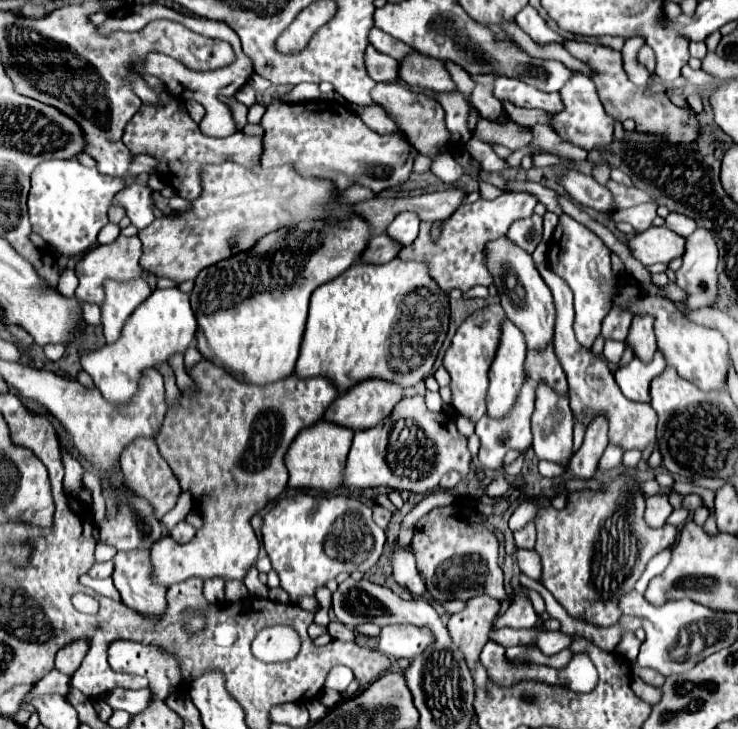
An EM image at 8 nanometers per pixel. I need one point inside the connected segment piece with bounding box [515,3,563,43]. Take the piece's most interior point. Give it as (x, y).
(528, 19)

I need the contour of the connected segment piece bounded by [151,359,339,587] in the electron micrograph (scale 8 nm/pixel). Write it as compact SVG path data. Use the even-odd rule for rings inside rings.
M207 359L197 363L189 371L189 375L199 387L195 401L185 401L181 407L169 409L155 441L159 453L177 475L181 489L191 491L205 525L185 545L179 545L167 535L151 547L153 579L167 587L191 577L201 577L203 581L213 577L221 577L225 581L245 581L249 569L255 565L259 555L259 541L249 521L259 509L263 509L271 499L279 497L285 491L289 477L285 467L285 453L291 441L297 437L301 429L323 419L325 411L335 401L339 391L327 377L301 379L297 375L289 375L275 383L253 385L235 379L231 373L227 373L221 367L215 367Z

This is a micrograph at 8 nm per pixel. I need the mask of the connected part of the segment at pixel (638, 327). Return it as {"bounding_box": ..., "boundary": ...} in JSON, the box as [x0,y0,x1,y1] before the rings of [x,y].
{"bounding_box":[629,315,657,361],"boundary":[[[635,315],[631,329],[629,329],[629,345],[633,347],[635,355],[649,361],[657,349],[655,343],[655,331],[653,331],[653,319],[651,315]]]}

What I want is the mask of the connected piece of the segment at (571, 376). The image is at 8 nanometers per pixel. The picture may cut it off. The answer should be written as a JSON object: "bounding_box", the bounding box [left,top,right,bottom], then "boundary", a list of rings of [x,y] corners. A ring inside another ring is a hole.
{"bounding_box":[539,263,657,451],"boundary":[[[545,263],[539,265],[539,273],[547,287],[553,293],[555,309],[557,309],[557,321],[555,321],[555,341],[553,349],[555,355],[567,375],[569,383],[569,399],[571,399],[571,409],[573,415],[583,427],[591,423],[597,415],[605,415],[609,421],[609,443],[615,443],[617,447],[623,447],[623,451],[639,449],[643,451],[647,445],[655,443],[655,425],[657,425],[657,415],[649,403],[635,403],[629,401],[621,391],[619,385],[615,383],[613,373],[607,367],[607,361],[597,357],[591,349],[585,349],[581,343],[575,339],[573,323],[575,323],[575,309],[573,309],[573,295],[569,287],[559,279]]]}

